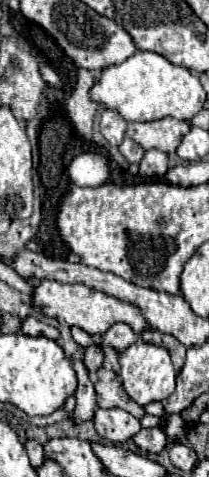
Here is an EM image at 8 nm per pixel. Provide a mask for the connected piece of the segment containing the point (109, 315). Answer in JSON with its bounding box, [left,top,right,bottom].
[32,280,150,336]

